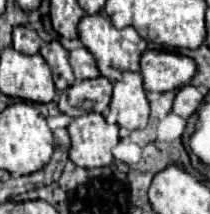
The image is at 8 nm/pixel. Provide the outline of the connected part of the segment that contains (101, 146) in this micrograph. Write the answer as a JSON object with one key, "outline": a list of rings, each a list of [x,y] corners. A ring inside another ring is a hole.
{"outline":[[[97,112],[73,118],[67,126],[71,136],[69,160],[79,168],[97,168],[113,162],[111,148],[119,142],[119,128],[107,124]]]}

